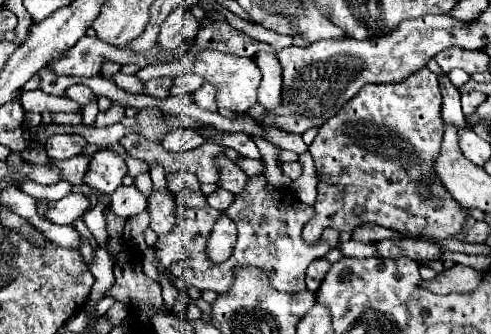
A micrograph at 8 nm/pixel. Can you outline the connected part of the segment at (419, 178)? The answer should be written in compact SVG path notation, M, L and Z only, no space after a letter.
M427 67L411 73L407 79L395 85L371 85L363 87L351 103L333 115L319 127L317 137L309 145L317 169L317 201L315 217L303 227L303 239L307 243L319 241L323 229L331 227L337 231L353 233L363 223L377 223L385 229L399 231L407 237L454 238L463 231L469 213L463 209L443 187L433 171L435 159L439 157L443 141L443 119L441 119L441 91L437 75Z

